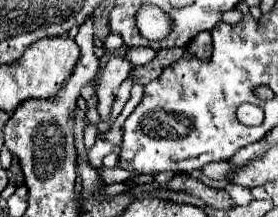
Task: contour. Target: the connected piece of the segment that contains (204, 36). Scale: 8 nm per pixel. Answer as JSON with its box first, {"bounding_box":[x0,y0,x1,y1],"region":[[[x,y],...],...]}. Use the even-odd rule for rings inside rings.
{"bounding_box":[190,32,210,58],"region":[[[200,32],[194,42],[190,42],[190,52],[198,58],[210,56],[210,32]]]}

